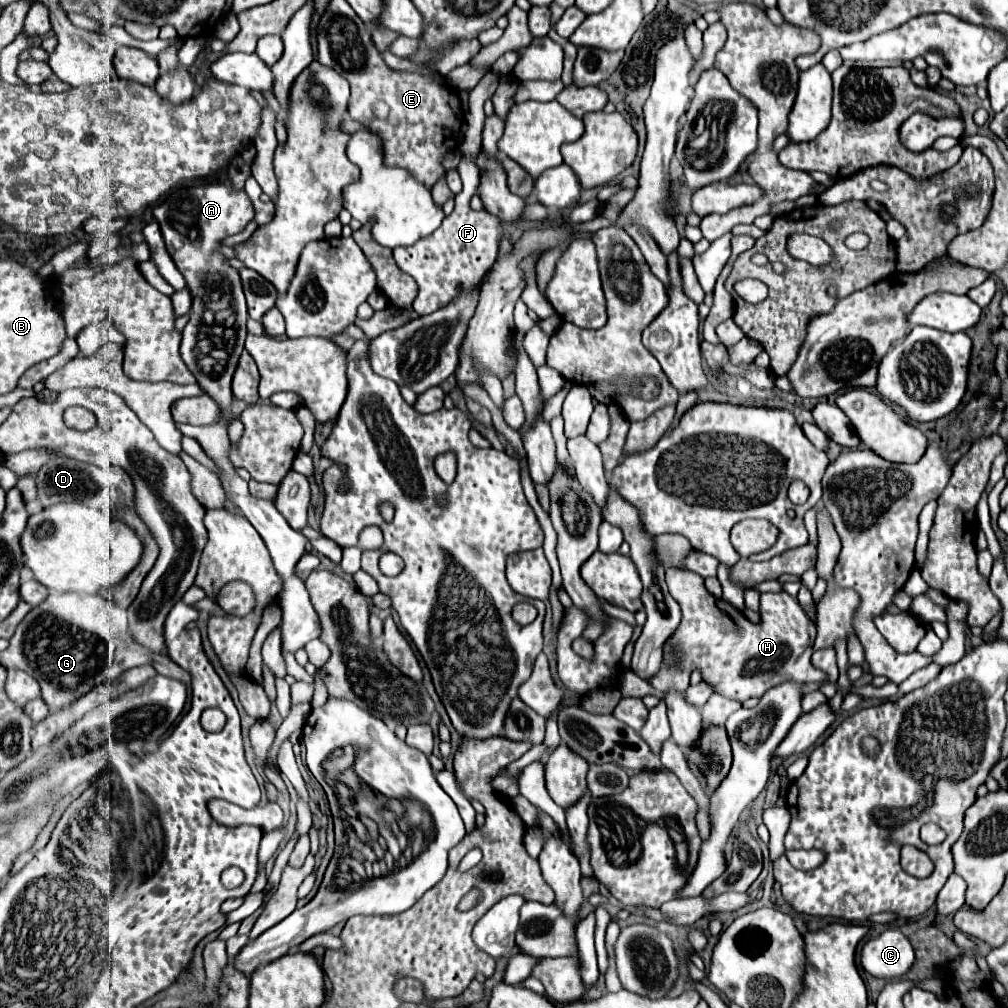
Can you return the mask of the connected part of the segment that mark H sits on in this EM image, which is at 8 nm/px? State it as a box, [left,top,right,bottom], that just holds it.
[649,569,827,701]

